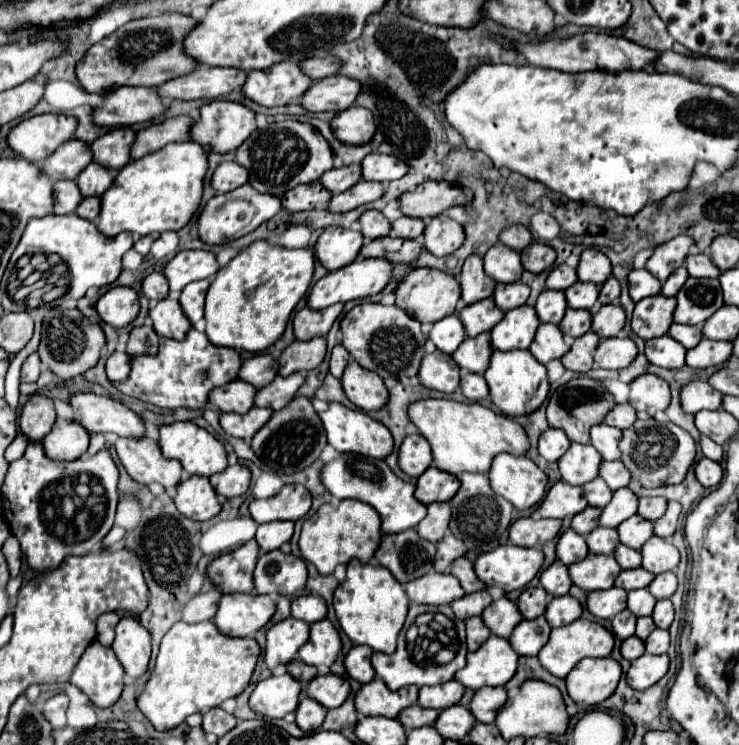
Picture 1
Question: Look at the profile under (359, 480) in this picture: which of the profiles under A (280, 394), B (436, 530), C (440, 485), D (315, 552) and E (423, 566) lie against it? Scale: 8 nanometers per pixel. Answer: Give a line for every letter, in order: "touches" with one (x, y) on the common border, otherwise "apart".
A: apart
B: touches (423, 518)
C: touches (416, 497)
D: touches (366, 504)
E: touches (399, 531)

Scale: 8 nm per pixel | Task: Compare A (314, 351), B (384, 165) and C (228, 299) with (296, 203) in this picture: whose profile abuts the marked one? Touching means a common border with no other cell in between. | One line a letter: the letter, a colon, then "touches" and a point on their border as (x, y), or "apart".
A: apart
B: apart
C: apart

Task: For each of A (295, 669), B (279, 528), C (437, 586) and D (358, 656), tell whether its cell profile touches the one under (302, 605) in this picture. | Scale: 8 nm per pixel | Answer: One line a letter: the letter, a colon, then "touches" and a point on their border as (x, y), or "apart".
A: apart
B: apart
C: apart
D: apart

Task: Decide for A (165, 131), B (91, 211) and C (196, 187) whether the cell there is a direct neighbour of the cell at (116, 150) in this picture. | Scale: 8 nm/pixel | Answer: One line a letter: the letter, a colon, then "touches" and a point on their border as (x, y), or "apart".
A: touches (132, 145)
B: apart
C: touches (124, 165)

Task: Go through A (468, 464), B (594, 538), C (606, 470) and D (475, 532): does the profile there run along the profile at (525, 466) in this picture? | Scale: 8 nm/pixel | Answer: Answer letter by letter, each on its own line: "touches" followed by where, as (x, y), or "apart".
A: touches (500, 453)
B: apart
C: apart
D: touches (499, 495)

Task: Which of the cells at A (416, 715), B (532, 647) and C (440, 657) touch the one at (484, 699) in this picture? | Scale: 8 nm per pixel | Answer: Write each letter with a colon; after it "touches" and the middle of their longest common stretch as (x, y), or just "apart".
A: apart
B: apart
C: apart

